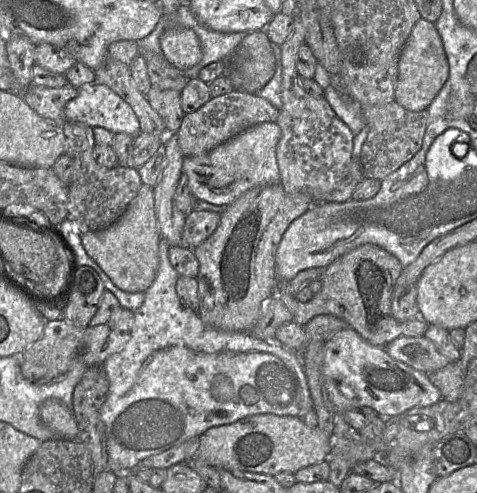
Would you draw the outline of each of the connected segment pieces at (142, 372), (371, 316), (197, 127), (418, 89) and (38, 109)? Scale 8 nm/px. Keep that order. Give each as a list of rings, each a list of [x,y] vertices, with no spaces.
[[[164,238],[159,240],[159,265],[152,285],[146,290],[142,305],[134,312],[130,340],[119,351],[110,355],[102,364],[109,379],[109,389],[105,402],[100,408],[100,419],[105,425],[106,448],[108,454],[107,469],[117,476],[128,475],[143,459],[159,454],[172,447],[178,446],[193,437],[199,437],[211,427],[231,424],[243,418],[257,414],[274,414],[278,416],[295,416],[302,418],[313,409],[307,377],[303,371],[302,360],[298,353],[286,349],[282,345],[271,345],[265,340],[253,337],[250,332],[227,332],[207,326],[197,312],[183,306],[176,293],[178,272],[169,261],[170,244]]]
[[[374,244],[361,245],[324,268],[322,288],[307,302],[299,301],[289,292],[288,283],[276,276],[274,295],[290,311],[293,321],[305,326],[322,314],[343,319],[368,343],[383,347],[398,337],[424,336],[428,323],[417,317],[405,322],[396,320],[391,312],[395,283],[403,271],[400,261],[385,249]]]
[[[238,90],[212,97],[198,110],[184,115],[177,140],[184,157],[199,156],[234,138],[248,128],[264,122],[276,122],[280,110],[258,94]]]
[[[420,19],[400,55],[395,101],[410,111],[427,109],[449,76],[449,63],[435,23]]]
[[[31,83],[22,90],[21,96],[39,116],[57,126],[64,126],[67,122],[64,108],[78,95],[78,91],[78,88],[69,83],[60,88],[49,88]]]

